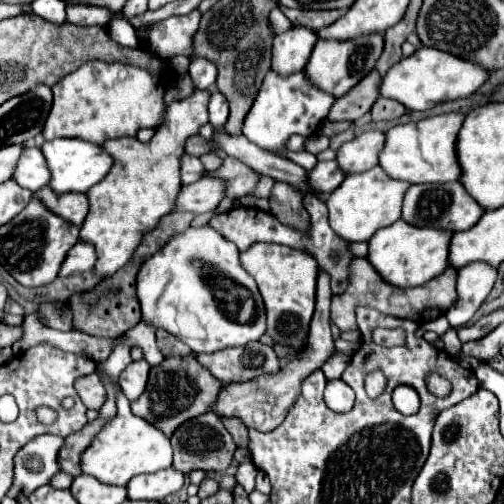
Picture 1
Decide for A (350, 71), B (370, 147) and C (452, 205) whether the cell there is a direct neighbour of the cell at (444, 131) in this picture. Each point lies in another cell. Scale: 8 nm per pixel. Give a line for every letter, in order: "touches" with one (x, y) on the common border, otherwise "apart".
A: apart
B: touches (382, 149)
C: touches (434, 182)

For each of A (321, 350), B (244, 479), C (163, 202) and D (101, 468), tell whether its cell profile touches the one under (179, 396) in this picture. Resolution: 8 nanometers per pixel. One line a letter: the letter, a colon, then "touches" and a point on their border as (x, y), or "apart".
A: touches (216, 397)
B: apart
C: apart
D: touches (147, 421)

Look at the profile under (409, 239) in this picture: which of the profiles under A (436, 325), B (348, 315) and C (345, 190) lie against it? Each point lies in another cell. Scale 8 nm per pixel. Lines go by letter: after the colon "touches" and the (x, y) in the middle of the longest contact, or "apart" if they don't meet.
A: apart
B: touches (400, 287)
C: touches (382, 227)

